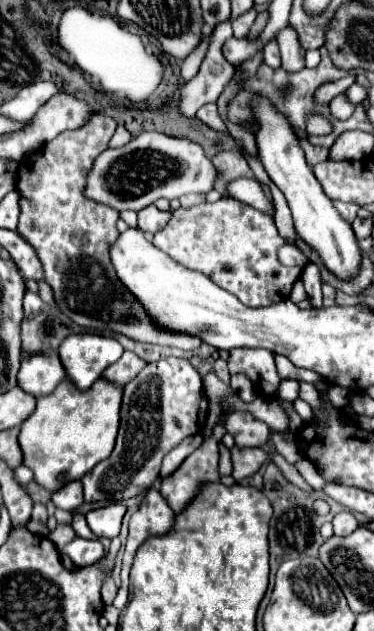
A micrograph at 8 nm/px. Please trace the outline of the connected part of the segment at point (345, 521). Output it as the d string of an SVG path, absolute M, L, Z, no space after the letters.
M342 511L342 513L334 515L332 523L334 523L334 535L352 533L358 527L358 521L356 521L356 517L350 511Z

